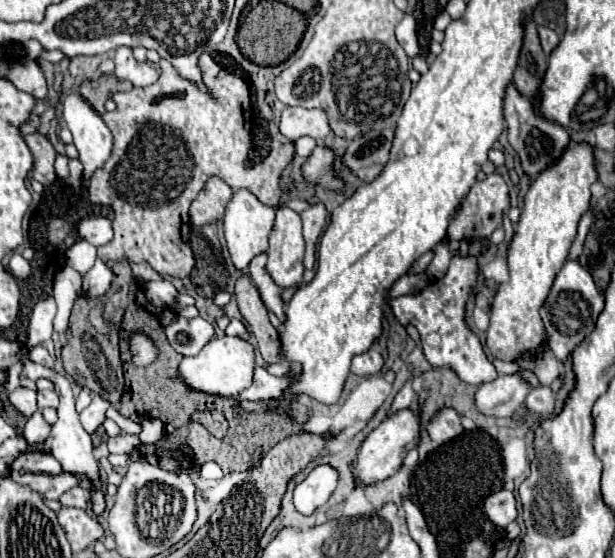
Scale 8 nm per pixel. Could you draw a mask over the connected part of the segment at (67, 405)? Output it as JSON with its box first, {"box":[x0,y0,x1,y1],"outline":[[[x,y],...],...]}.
{"box":[22,364,98,484],"outline":[[[32,364],[30,370],[22,370],[22,378],[32,378],[32,380],[38,380],[38,378],[48,378],[52,384],[54,384],[54,390],[56,394],[60,396],[60,406],[58,406],[58,422],[52,426],[52,432],[50,436],[46,438],[44,442],[44,452],[52,454],[60,464],[62,464],[62,470],[64,472],[72,472],[72,474],[84,474],[90,478],[92,484],[98,482],[98,466],[96,466],[96,460],[94,460],[94,454],[92,454],[92,438],[90,434],[82,428],[80,420],[78,420],[78,412],[74,408],[74,394],[72,394],[72,388],[70,388],[70,382],[64,378],[64,374],[56,372],[54,368],[48,368],[48,366],[40,366],[40,364]]]}

